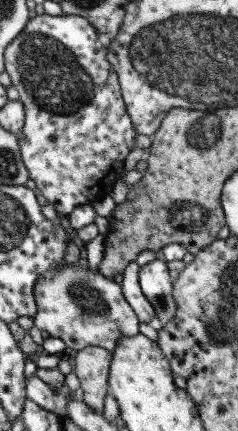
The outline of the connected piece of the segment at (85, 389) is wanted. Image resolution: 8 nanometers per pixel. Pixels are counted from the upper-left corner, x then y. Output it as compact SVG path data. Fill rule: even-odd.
M86 346L75 352L73 374L79 379L81 401L101 413L108 392L108 374L111 353L108 350Z

